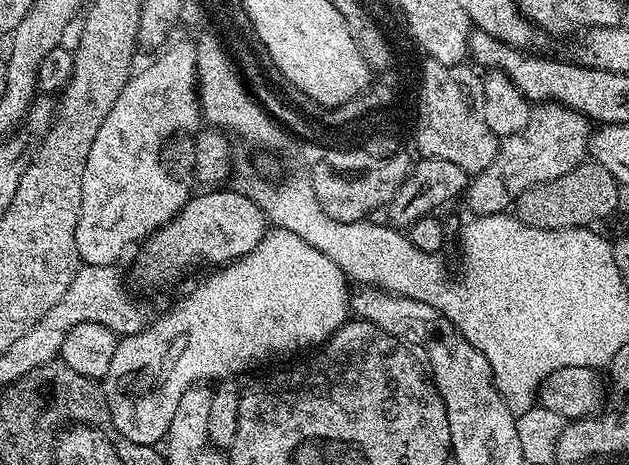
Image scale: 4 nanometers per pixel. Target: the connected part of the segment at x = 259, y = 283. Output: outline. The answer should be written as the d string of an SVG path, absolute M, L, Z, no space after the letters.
M270 229L254 250L214 270L217 271L207 275L186 298L179 299L169 311L160 315L165 322L165 338L177 342L177 354L173 354L173 350L165 354L165 406L153 406L153 394L161 394L161 390L153 390L153 382L141 382L141 378L145 378L141 366L137 366L137 374L129 374L129 378L117 382L117 394L109 401L109 411L113 417L112 429L118 430L116 433L120 437L135 444L157 446L164 439L167 428L171 428L179 396L183 396L187 388L209 380L205 378L229 380L237 376L233 374L253 370L272 358L285 358L308 346L320 347L350 317L351 286L339 264L323 256L319 248L307 244L307 240L299 240L295 232Z

